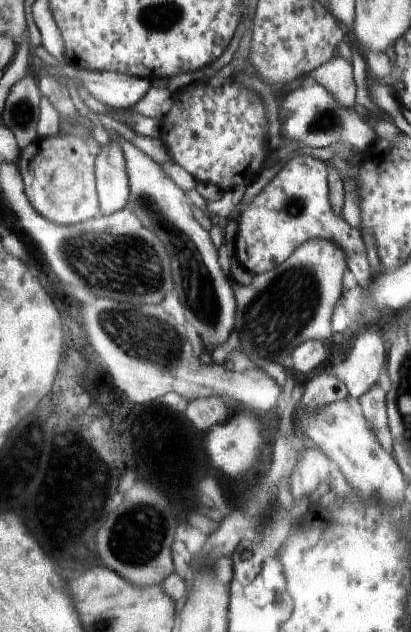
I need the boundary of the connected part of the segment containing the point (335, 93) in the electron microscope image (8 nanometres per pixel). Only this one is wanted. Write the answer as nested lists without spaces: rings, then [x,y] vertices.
[[[336,57],[324,63],[318,70],[312,71],[311,76],[318,81],[342,107],[354,106],[356,83],[352,74],[352,64],[344,57]]]

